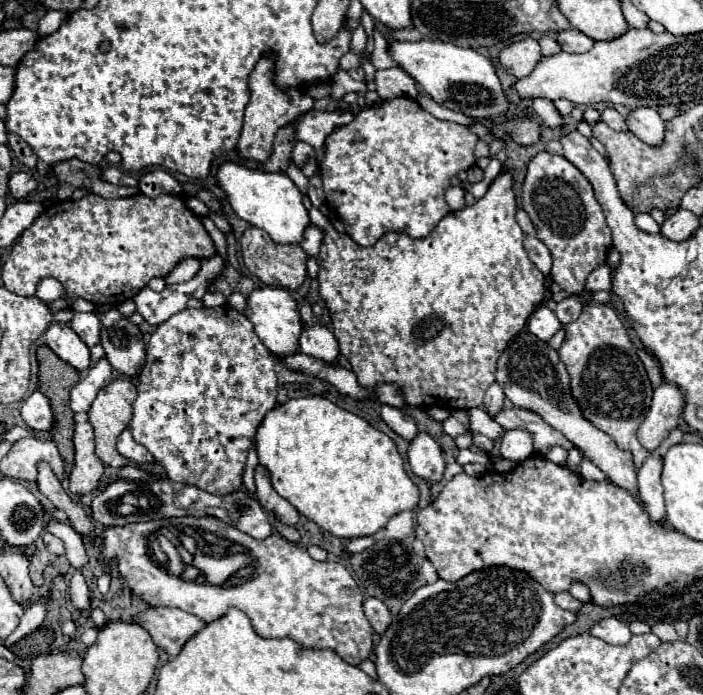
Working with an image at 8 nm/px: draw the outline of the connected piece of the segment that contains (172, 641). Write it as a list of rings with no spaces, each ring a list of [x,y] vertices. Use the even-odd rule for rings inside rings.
[[[150,608],[142,612],[136,620],[144,626],[158,648],[166,650],[170,656],[176,656],[182,646],[198,634],[206,622],[194,614],[188,614],[180,608]]]

